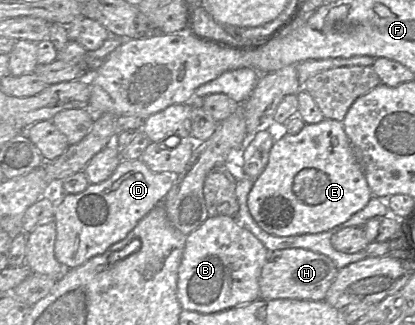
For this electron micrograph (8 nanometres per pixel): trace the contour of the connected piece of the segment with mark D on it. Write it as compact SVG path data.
M141 159L122 160L107 180L90 184L81 193L67 194L53 215L56 225L54 254L63 265L63 271L83 265L123 240L141 219L162 204L178 175L152 172Z

